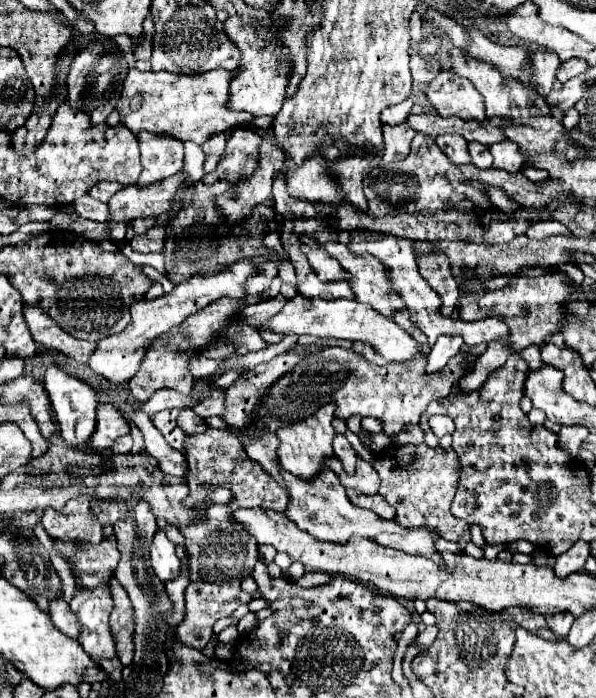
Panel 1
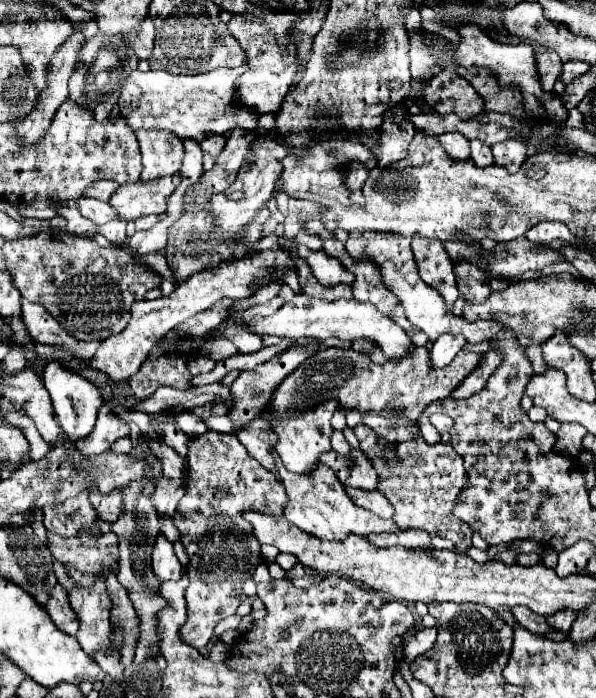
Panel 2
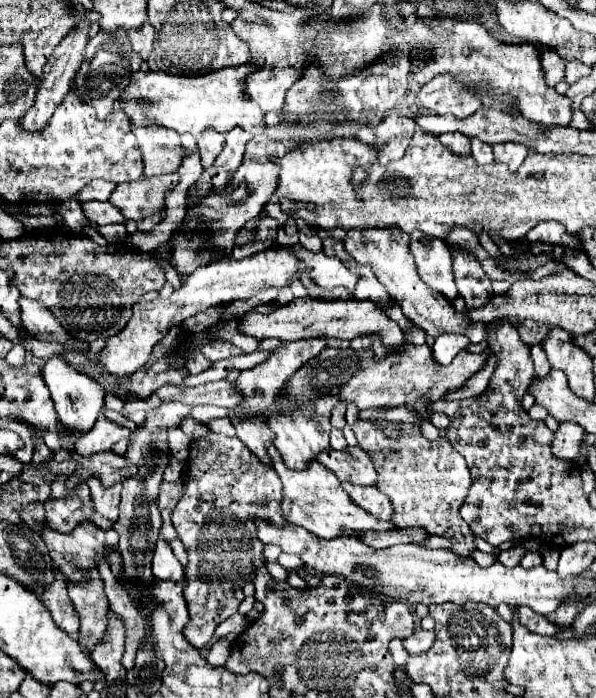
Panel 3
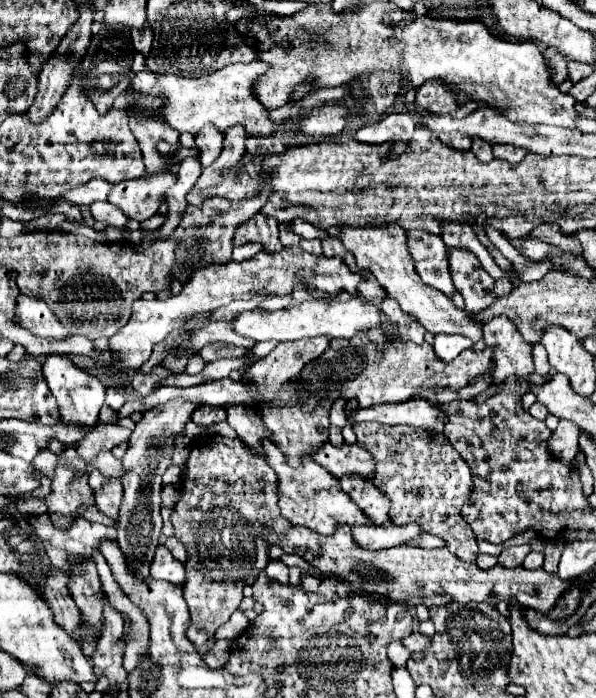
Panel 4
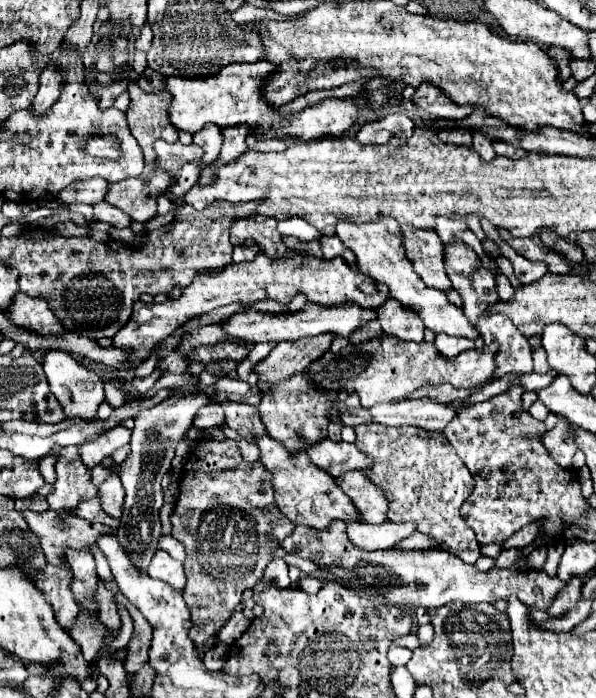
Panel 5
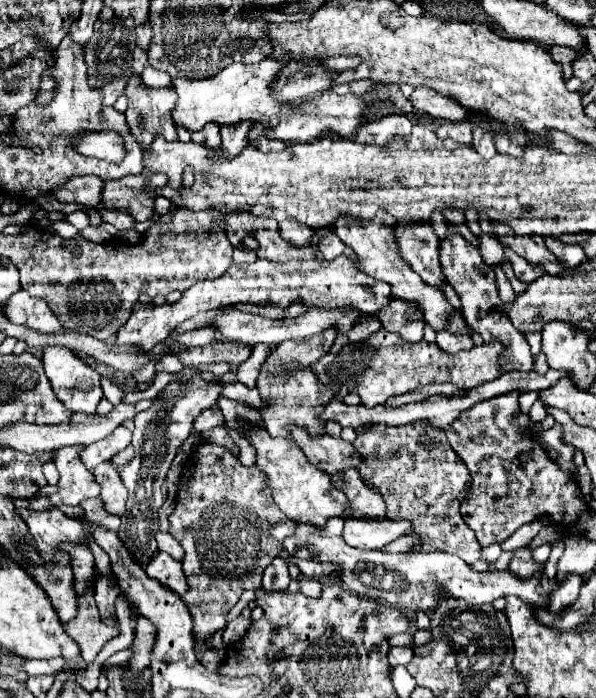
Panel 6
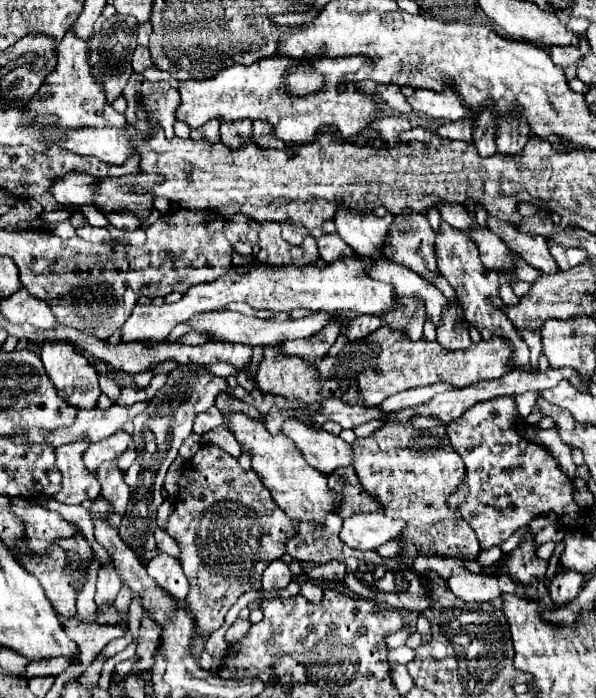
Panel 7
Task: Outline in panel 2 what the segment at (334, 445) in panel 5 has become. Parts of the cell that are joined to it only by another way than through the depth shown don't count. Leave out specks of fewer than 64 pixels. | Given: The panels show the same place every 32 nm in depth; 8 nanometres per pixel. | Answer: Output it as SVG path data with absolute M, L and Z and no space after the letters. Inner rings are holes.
M352 448L350 456L340 456L338 452L330 450L320 456L320 462L332 468L340 478L340 482L346 486L376 488L378 484L378 474L360 448Z

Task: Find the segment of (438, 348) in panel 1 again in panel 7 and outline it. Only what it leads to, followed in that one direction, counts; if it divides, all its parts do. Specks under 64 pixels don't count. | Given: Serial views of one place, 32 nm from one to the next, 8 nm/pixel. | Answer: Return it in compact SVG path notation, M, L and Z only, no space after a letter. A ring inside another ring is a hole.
M458 294L450 300L446 300L442 320L438 326L438 342L446 350L466 350L470 348L470 336L468 336L468 320L464 318L464 308L458 298Z

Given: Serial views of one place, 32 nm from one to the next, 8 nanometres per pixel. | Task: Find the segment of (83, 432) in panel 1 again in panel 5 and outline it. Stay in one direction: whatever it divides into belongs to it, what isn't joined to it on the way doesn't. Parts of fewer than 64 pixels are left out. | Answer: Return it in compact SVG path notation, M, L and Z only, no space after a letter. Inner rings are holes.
M46 350L42 366L44 366L46 378L50 382L52 394L58 398L58 402L62 404L62 408L64 408L68 418L74 418L74 416L96 418L98 416L98 406L104 400L104 388L102 388L102 378L94 370L82 366L66 350Z

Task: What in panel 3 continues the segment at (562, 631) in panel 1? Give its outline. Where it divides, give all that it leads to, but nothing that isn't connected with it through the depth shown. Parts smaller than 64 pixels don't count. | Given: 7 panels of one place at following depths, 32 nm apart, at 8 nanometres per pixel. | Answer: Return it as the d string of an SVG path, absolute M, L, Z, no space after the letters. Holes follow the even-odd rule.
M564 602L560 604L560 608L556 608L556 612L552 612L550 616L546 616L550 622L554 624L560 624L560 626L570 626L576 618L576 614L580 612L578 604L576 602Z

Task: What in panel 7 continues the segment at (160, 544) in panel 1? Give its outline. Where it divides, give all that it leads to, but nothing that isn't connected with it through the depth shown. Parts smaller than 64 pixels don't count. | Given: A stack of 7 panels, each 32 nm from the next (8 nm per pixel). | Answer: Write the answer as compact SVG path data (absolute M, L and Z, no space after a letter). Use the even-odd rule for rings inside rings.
M158 554L156 558L152 558L146 564L146 570L148 570L148 576L156 582L156 586L164 594L168 594L176 602L184 604L184 598L190 590L190 582L184 576L184 572L182 572L176 558L172 558L168 554Z

